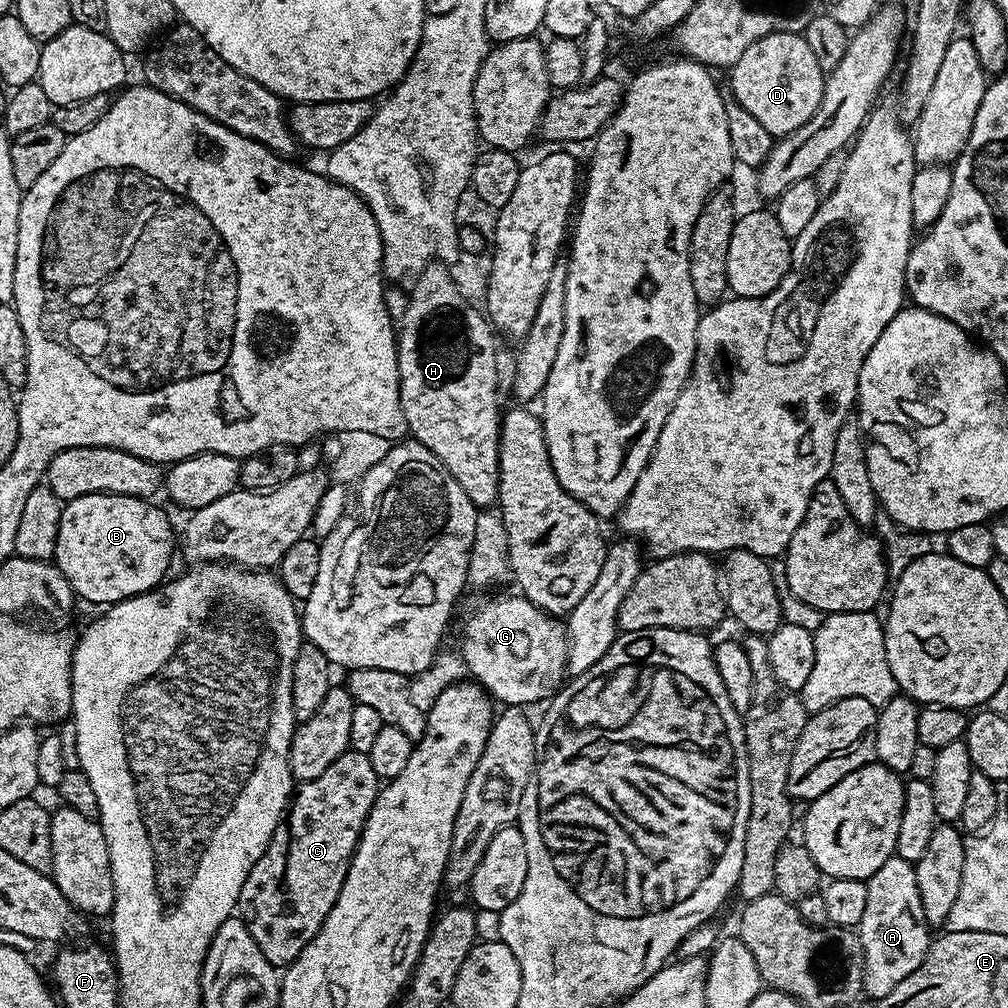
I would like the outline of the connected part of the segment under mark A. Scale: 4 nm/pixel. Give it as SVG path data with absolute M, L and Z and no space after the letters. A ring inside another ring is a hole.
M893 854L866 883L866 910L858 929L864 951L862 992L865 997L880 1000L890 994L902 978L910 978L910 974L918 970L928 953L930 925L922 910L913 861Z

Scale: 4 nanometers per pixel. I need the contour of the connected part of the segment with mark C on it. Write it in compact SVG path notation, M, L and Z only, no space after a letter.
M349 750L330 762L318 778L305 780L295 789L286 809L286 819L276 827L262 858L258 858L246 882L242 882L238 901L239 918L247 924L259 950L275 969L287 968L298 954L302 954L336 904L352 856L356 853L356 843L360 841L364 823L381 787L381 780L374 774L374 766L370 766L368 753Z

